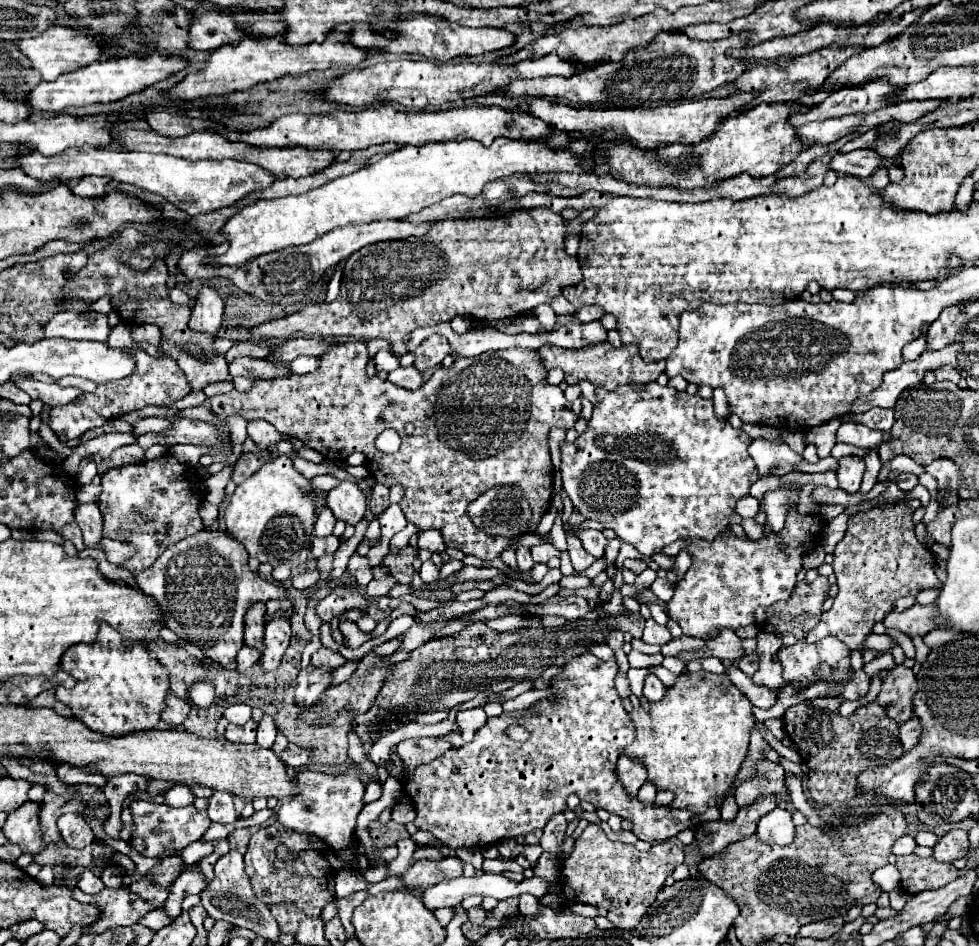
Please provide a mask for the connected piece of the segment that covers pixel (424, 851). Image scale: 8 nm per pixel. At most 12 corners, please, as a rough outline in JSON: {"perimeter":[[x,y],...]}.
{"perimeter":[[420,847],[413,854],[420,859],[439,861],[443,855],[435,847]]}

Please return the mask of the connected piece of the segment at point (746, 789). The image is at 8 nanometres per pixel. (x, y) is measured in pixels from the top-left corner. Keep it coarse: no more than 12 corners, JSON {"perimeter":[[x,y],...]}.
{"perimeter":[[758,761],[734,795],[738,807],[784,791],[784,769]]}

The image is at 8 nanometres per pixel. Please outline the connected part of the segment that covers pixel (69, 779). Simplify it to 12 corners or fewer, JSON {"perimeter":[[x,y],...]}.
{"perimeter":[[66,763],[56,767],[61,781],[105,787],[107,778],[87,774]]}

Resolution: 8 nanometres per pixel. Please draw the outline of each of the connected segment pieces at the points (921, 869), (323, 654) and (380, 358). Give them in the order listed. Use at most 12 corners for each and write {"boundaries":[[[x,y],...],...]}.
{"boundaries":[[[914,853],[896,857],[900,887],[910,895],[940,889],[958,869]],[[320,647],[312,655],[314,667],[336,667],[347,660],[339,653]],[[390,349],[378,351],[376,369],[390,373],[400,365]]]}

